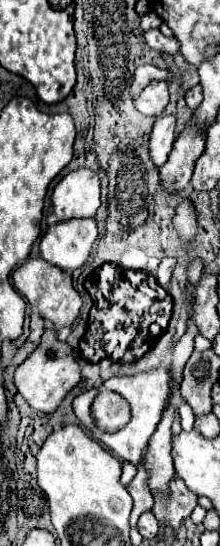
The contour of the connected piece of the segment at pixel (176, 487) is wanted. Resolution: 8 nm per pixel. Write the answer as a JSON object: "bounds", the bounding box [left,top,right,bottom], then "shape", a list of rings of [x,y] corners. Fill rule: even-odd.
{"bounds":[154,478,198,530],"shape":[[[172,478],[170,482],[170,498],[162,498],[160,494],[154,494],[154,516],[158,522],[168,522],[174,530],[180,528],[180,524],[192,514],[192,510],[198,506],[198,496],[186,488],[182,478]]]}

